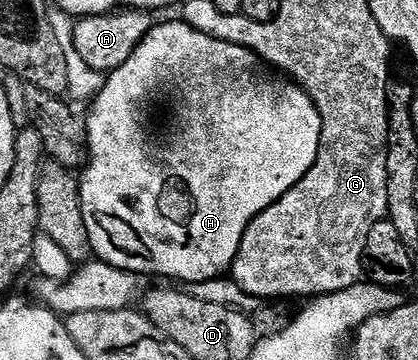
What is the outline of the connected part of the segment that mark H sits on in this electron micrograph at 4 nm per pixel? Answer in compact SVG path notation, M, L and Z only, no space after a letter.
M177 21L177 23L157 22L150 29L150 33L147 37L145 37L138 45L138 49L134 49L134 53L130 57L130 61L126 61L126 65L122 65L117 69L117 71L111 72L111 74L105 78L104 88L96 94L95 99L91 100L90 106L87 110L88 109L88 119L86 115L86 126L88 128L88 146L86 148L87 159L86 166L83 168L83 171L85 170L84 176L81 174L78 182L80 185L82 221L86 221L86 229L93 236L98 237L99 262L108 263L111 267L117 267L123 271L130 271L137 277L143 277L143 275L165 275L168 279L181 279L184 283L208 283L211 279L218 278L223 271L225 274L225 272L231 268L234 257L238 253L238 245L242 245L242 237L246 233L248 226L254 221L254 217L258 217L270 205L277 203L291 187L298 185L298 181L302 181L302 177L306 177L306 173L312 168L314 161L318 157L318 145L320 144L320 138L322 137L322 117L318 113L318 109L314 105L312 98L310 98L309 95L297 85L297 83L293 83L292 80L287 77L281 77L279 74L273 73L266 66L264 60L256 56L253 51L250 51L240 45L234 45L233 43L227 43L221 39L210 37L209 35L194 29L189 26L188 23L183 21Z

